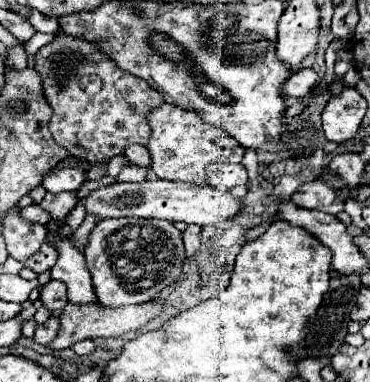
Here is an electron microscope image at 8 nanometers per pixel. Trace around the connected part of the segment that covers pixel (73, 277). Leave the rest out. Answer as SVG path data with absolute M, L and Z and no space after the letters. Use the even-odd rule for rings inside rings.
M57 231L49 235L49 241L55 243L59 251L59 259L51 269L51 277L67 285L69 303L75 303L75 305L97 303L91 275L87 273L87 267L83 261L83 251L77 251L71 239L59 239L57 235L59 235Z

